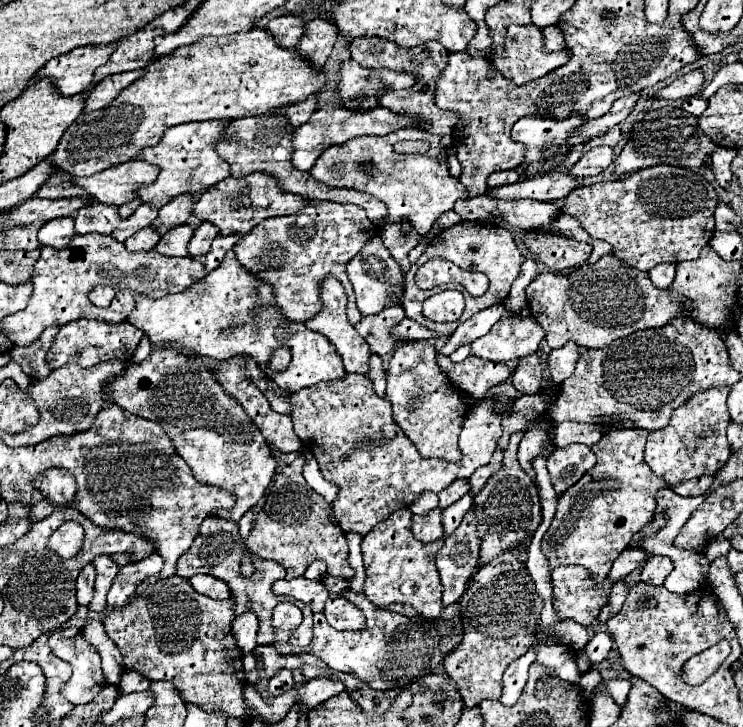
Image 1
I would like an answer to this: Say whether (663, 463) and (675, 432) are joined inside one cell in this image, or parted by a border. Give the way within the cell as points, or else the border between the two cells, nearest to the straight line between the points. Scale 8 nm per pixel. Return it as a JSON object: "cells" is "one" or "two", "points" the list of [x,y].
{"cells":"one","points":[[672,449]]}

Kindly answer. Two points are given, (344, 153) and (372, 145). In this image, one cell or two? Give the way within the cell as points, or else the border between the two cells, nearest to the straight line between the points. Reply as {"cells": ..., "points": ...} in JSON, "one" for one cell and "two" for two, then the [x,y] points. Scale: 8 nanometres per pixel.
{"cells":"one","points":[[349,157]]}

